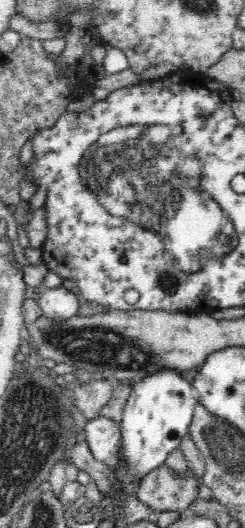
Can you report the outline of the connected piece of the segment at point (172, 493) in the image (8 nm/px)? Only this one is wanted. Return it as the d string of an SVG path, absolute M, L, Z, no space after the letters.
M163 464L158 468L146 473L137 480L133 494L138 501L148 505L155 511L182 511L186 510L190 504L197 498L197 488L202 484L201 480L190 473L186 478L173 476L169 471L170 467Z

